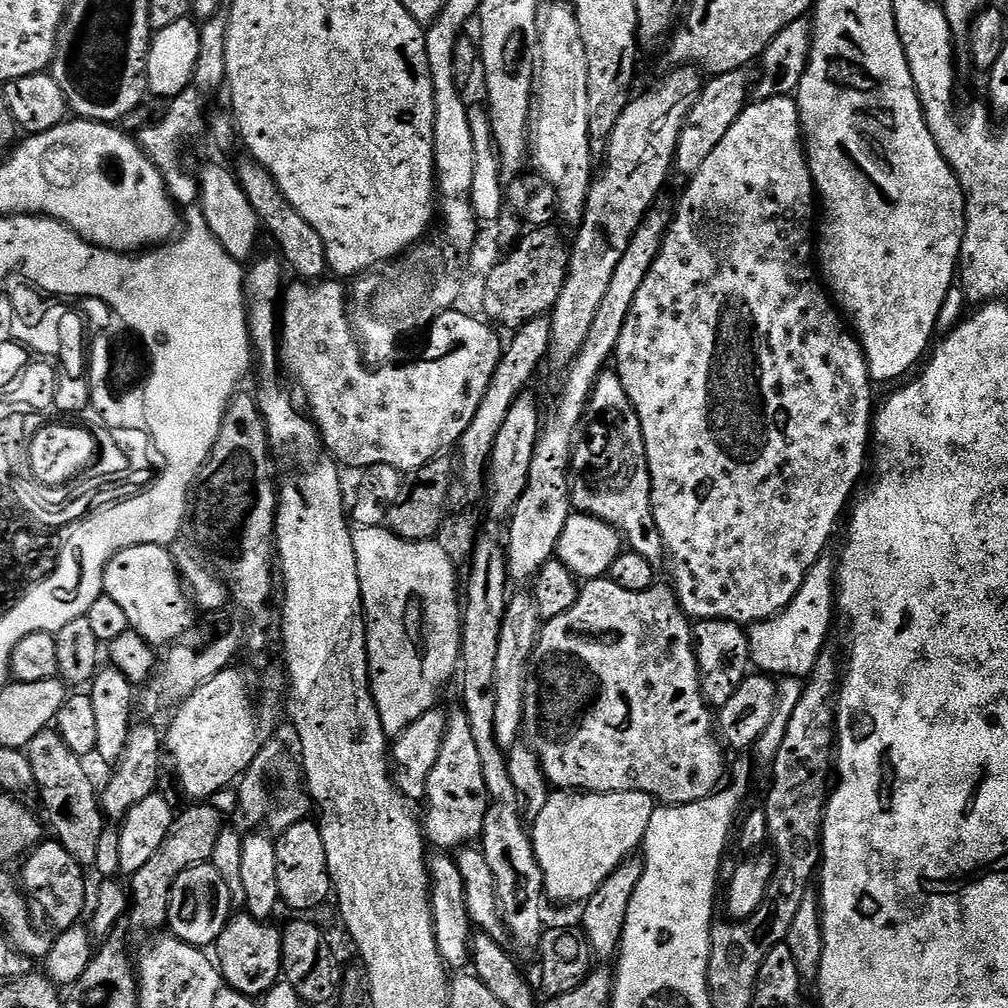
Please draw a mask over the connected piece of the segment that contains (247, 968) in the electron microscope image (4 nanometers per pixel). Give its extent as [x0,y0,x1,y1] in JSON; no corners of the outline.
[214,914,284,997]

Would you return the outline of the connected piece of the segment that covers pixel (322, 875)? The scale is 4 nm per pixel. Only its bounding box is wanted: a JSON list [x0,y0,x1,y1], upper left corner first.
[276,819,333,914]

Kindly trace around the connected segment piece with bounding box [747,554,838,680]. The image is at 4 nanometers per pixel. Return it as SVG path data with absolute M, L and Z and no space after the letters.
M820 556L818 562L811 567L803 580L802 588L788 608L784 608L777 616L749 627L747 633L750 662L759 673L801 680L811 675L817 658L827 645L825 642L832 618L836 616L835 581L838 566L835 557L830 556Z

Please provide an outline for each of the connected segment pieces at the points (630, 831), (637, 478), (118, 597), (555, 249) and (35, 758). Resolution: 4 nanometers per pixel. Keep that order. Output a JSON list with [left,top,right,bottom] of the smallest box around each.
[[530,791,657,905],[570,371,665,566],[103,544,198,646],[483,226,570,326],[27,730,106,866]]

